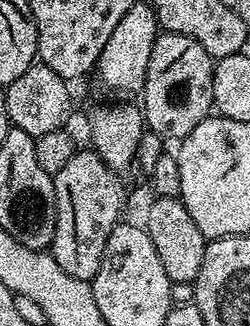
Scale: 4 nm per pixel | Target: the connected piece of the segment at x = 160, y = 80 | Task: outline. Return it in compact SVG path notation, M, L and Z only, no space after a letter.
M177 33L157 34L142 94L142 112L149 132L166 141L181 141L209 116L213 108L214 64L214 59L197 40Z

